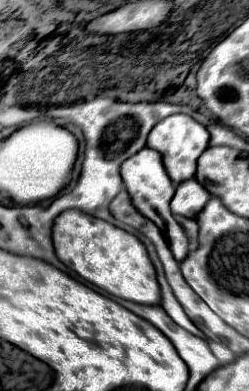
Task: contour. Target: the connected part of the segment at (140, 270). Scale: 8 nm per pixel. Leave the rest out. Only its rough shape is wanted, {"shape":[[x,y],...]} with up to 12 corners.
{"shape":[[78,210],[54,220],[56,256],[86,282],[160,304],[144,244]]}

